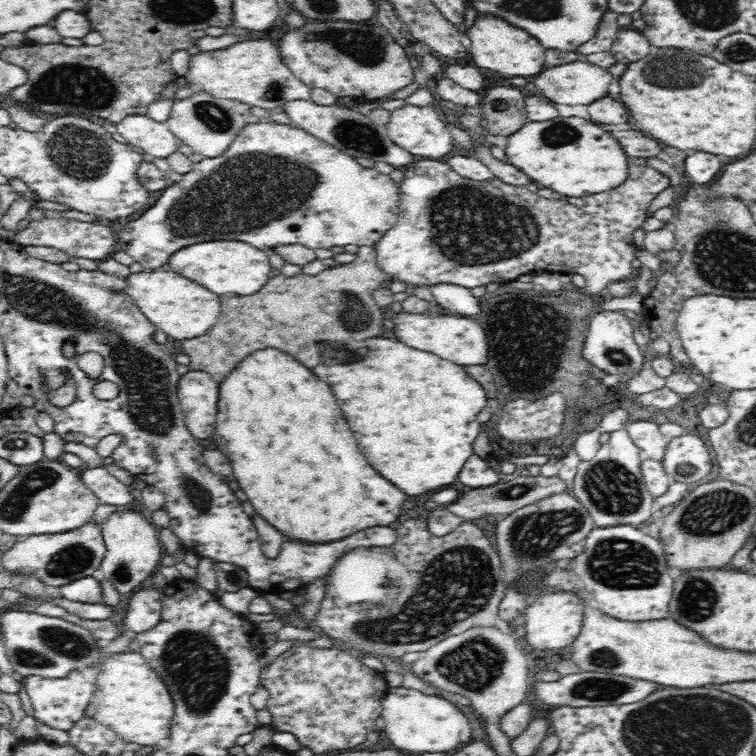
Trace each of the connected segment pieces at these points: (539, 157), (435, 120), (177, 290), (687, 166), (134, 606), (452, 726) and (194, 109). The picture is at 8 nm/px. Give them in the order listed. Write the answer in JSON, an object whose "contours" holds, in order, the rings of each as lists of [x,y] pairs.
{"contours":[[[[558,115],[544,122],[528,121],[507,142],[505,154],[508,162],[527,174],[540,187],[548,187],[566,197],[582,197],[620,187],[631,172],[623,145],[612,132],[602,130],[602,125],[577,116]]],[[[405,104],[402,108],[397,108],[390,113],[388,124],[384,127],[387,129],[390,138],[398,146],[424,159],[438,161],[442,156],[450,154],[456,146],[456,142],[450,135],[450,130],[440,119],[438,112],[430,106],[422,107]]],[[[141,271],[127,276],[127,293],[132,297],[141,315],[155,330],[166,334],[169,342],[198,339],[216,324],[220,316],[219,297],[198,283],[178,275],[176,271]]],[[[694,152],[694,154],[688,154],[684,158],[681,165],[686,171],[686,176],[690,177],[695,189],[699,190],[707,186],[707,183],[724,168],[722,160],[718,160],[716,156],[710,156],[710,154]]],[[[142,588],[134,590],[128,602],[123,628],[136,632],[148,630],[160,620],[163,607],[163,590]]],[[[404,687],[389,688],[383,698],[381,717],[386,721],[385,732],[396,749],[416,754],[436,754],[450,752],[460,744],[470,742],[471,730],[466,716],[458,712],[450,702],[437,696],[424,695]]],[[[196,90],[193,95],[172,104],[166,124],[180,144],[190,146],[194,158],[216,158],[224,154],[239,132],[252,118],[252,107],[235,100],[217,99],[209,92]]]]}

